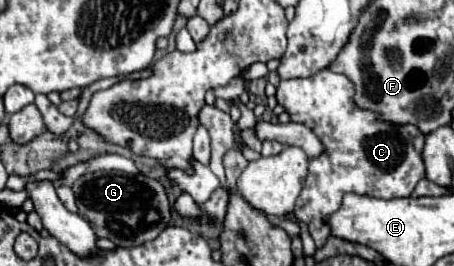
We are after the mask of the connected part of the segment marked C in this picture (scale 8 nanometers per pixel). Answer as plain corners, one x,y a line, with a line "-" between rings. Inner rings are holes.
320,70
308,78
280,80
276,90
278,104
290,114
292,122
306,124
326,144
326,152
310,160
306,184
296,200
294,216
308,226
316,248
322,248
330,238
326,218
340,206
344,194
374,196
382,200
406,198
424,178
424,134
414,124
390,124
378,112
366,112
354,104
354,84
346,76

